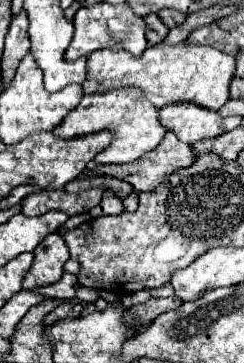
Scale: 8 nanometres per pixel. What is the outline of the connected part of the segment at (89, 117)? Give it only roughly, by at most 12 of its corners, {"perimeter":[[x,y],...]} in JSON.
{"perimeter":[[138,89],[84,95],[58,137],[112,131],[98,165],[136,161],[166,135]]}

